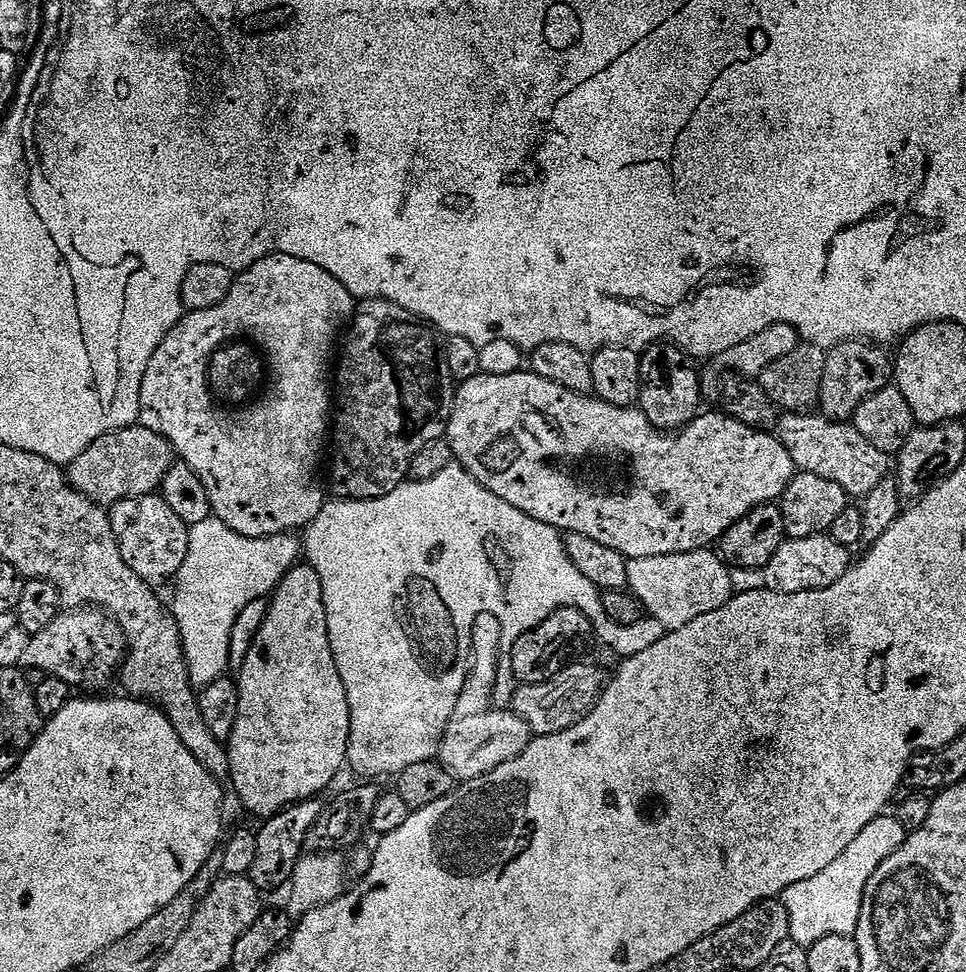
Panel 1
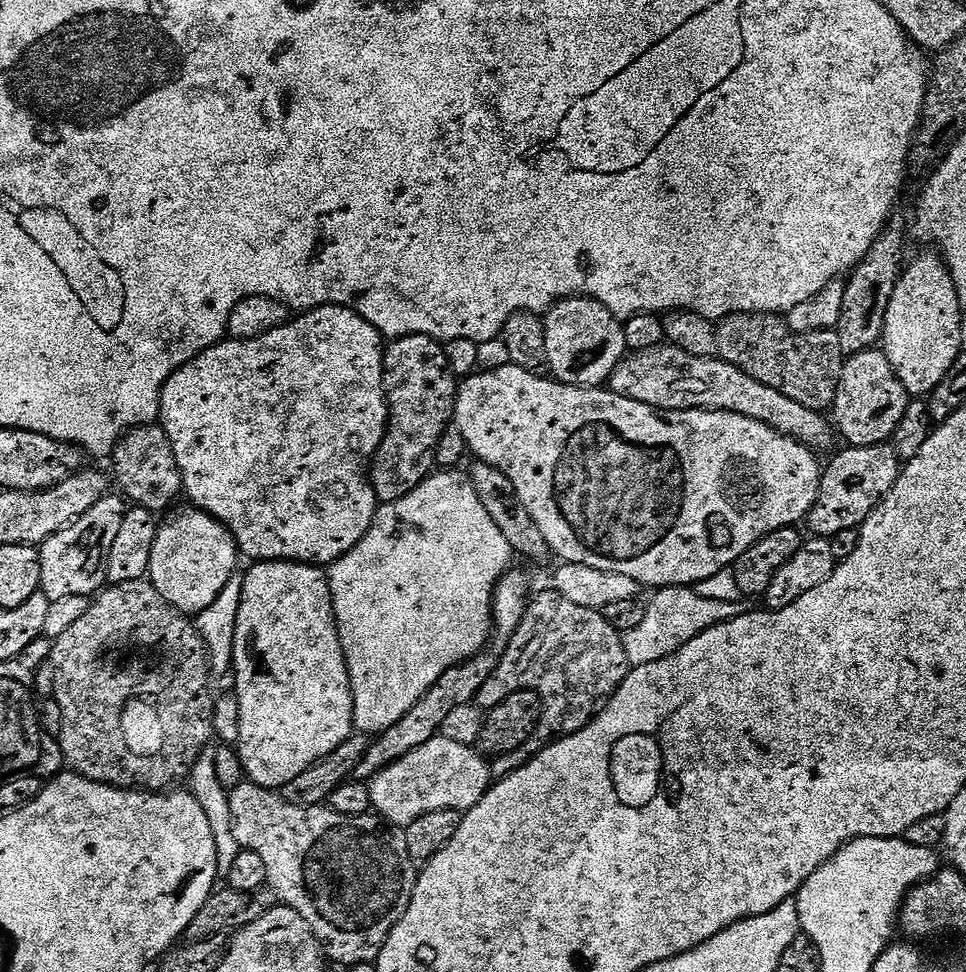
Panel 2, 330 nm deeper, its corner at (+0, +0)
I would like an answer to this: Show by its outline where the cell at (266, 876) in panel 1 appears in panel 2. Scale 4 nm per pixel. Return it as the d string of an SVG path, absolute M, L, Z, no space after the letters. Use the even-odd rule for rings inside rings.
M515 568L505 572L497 580L492 593L492 617L498 621L498 627L491 637L490 650L479 652L478 655L471 656L469 660L463 660L450 670L446 670L442 674L442 678L438 678L438 682L434 682L434 686L430 686L427 694L397 724L379 733L378 739L371 743L365 756L358 762L354 773L355 779L365 782L371 781L372 777L377 776L383 768L388 768L394 762L404 758L406 754L418 750L418 746L426 746L426 742L430 742L435 736L440 735L442 722L446 721L446 717L454 709L475 701L476 696L482 690L482 686L486 686L486 678L490 678L490 674L494 674L497 662L507 653L508 642L518 630L524 617L524 611L530 603L528 576L522 569Z

